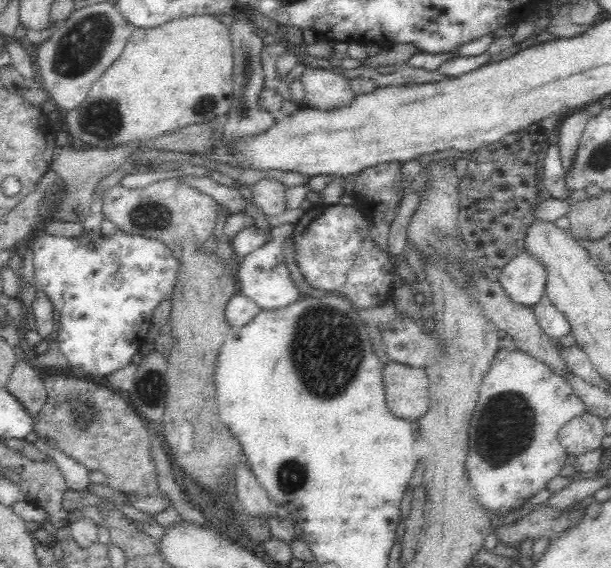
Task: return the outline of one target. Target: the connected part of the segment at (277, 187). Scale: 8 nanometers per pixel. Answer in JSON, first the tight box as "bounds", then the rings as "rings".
{"bounds":[253,180,288,216],"rings":[[[261,180],[253,186],[253,199],[257,209],[265,216],[280,216],[287,207],[288,189],[277,180]]]}

